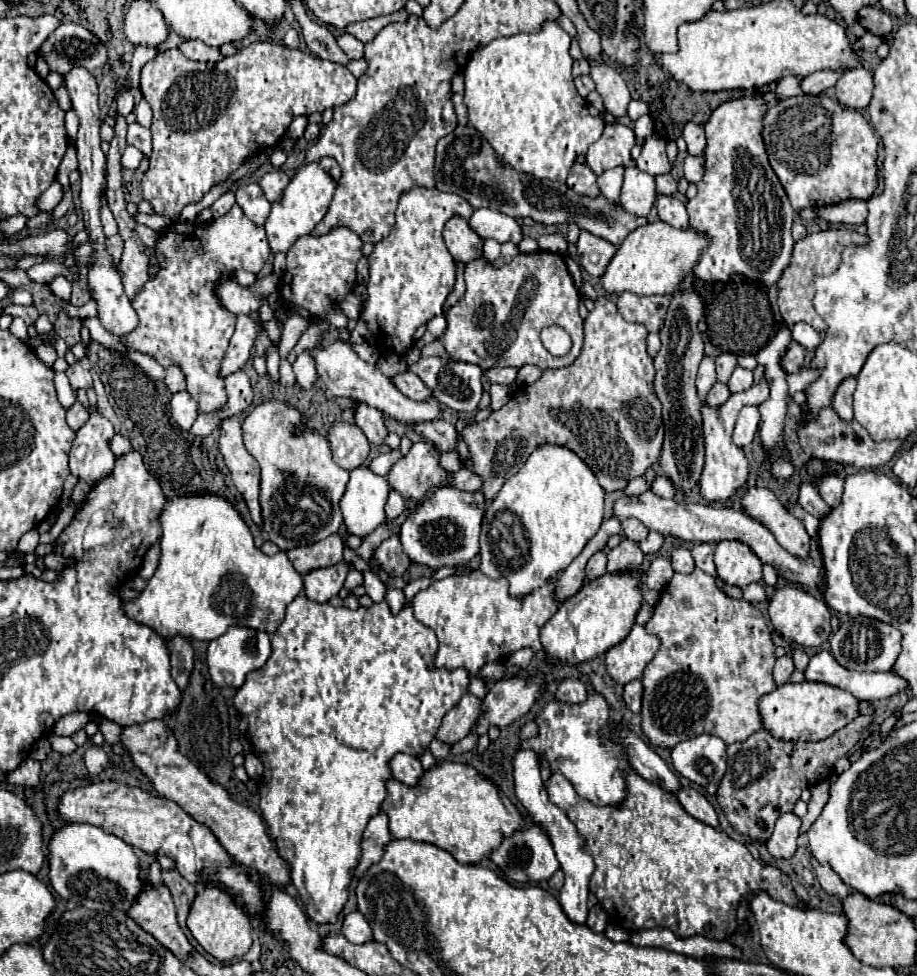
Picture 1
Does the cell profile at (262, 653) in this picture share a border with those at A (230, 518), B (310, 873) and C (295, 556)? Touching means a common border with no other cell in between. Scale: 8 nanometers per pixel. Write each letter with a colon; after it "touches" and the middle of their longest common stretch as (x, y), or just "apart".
A: touches (241, 626)
B: touches (263, 665)
C: apart

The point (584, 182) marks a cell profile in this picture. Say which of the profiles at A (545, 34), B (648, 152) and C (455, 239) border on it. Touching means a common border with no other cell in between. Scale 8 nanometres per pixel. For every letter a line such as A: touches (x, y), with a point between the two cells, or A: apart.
A: touches (569, 170)
B: apart
C: apart

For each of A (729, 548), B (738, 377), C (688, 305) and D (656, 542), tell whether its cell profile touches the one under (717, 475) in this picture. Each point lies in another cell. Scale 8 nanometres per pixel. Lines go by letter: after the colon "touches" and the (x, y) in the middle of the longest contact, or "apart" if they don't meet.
A: apart
B: touches (743, 391)
C: touches (704, 443)
D: apart

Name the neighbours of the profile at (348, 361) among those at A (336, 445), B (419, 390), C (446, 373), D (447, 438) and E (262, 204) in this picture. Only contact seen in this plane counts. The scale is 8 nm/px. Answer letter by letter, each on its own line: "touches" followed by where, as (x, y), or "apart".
A: apart
B: touches (408, 396)
C: touches (438, 401)
D: touches (426, 421)
E: apart

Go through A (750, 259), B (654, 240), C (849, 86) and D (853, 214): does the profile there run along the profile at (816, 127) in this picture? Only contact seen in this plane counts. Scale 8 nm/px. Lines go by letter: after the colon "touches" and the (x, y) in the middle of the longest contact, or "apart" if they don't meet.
A: touches (771, 165)
B: apart
C: touches (846, 106)
D: touches (842, 200)

